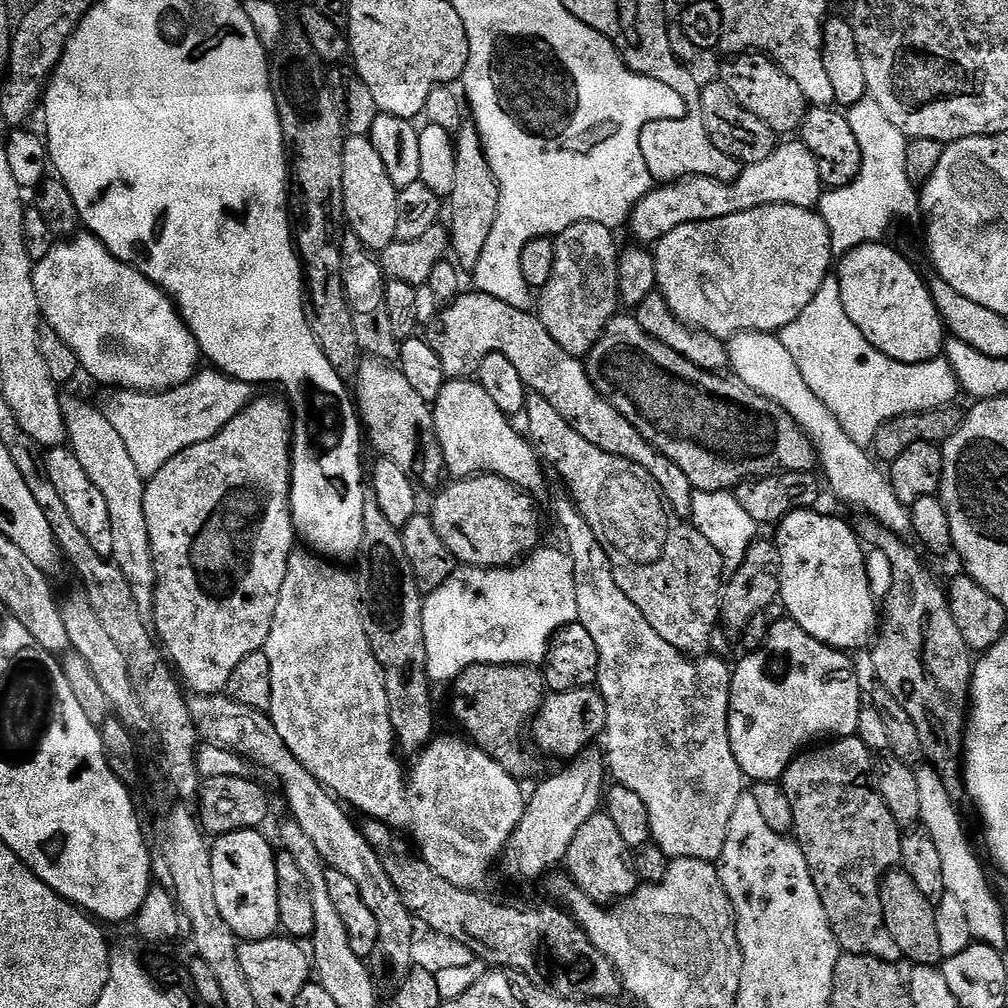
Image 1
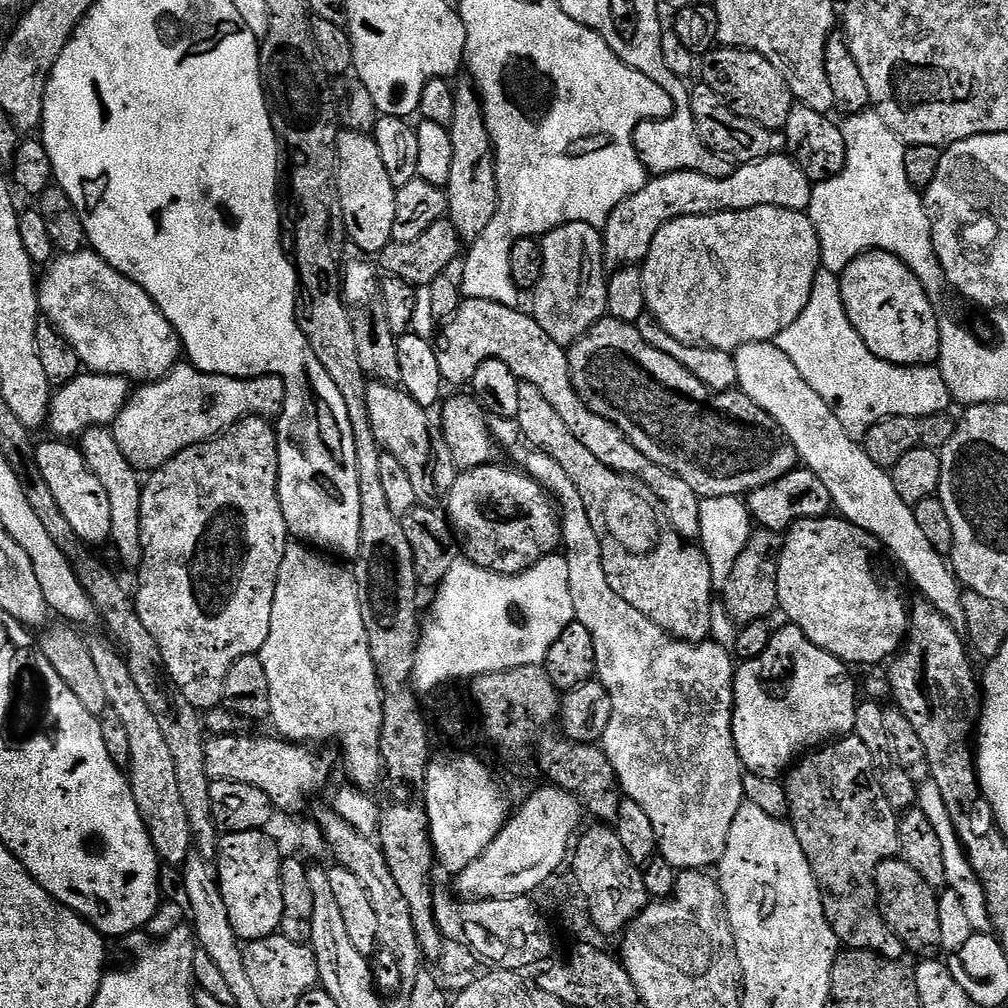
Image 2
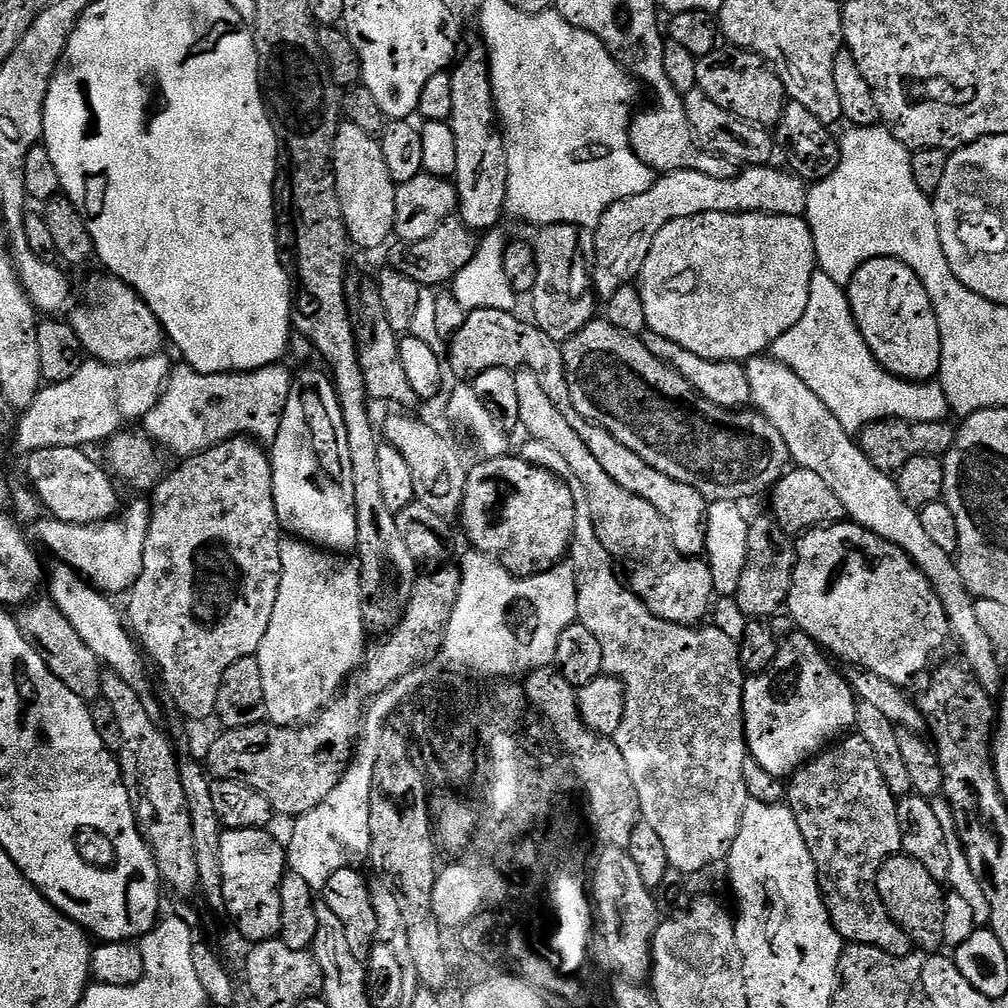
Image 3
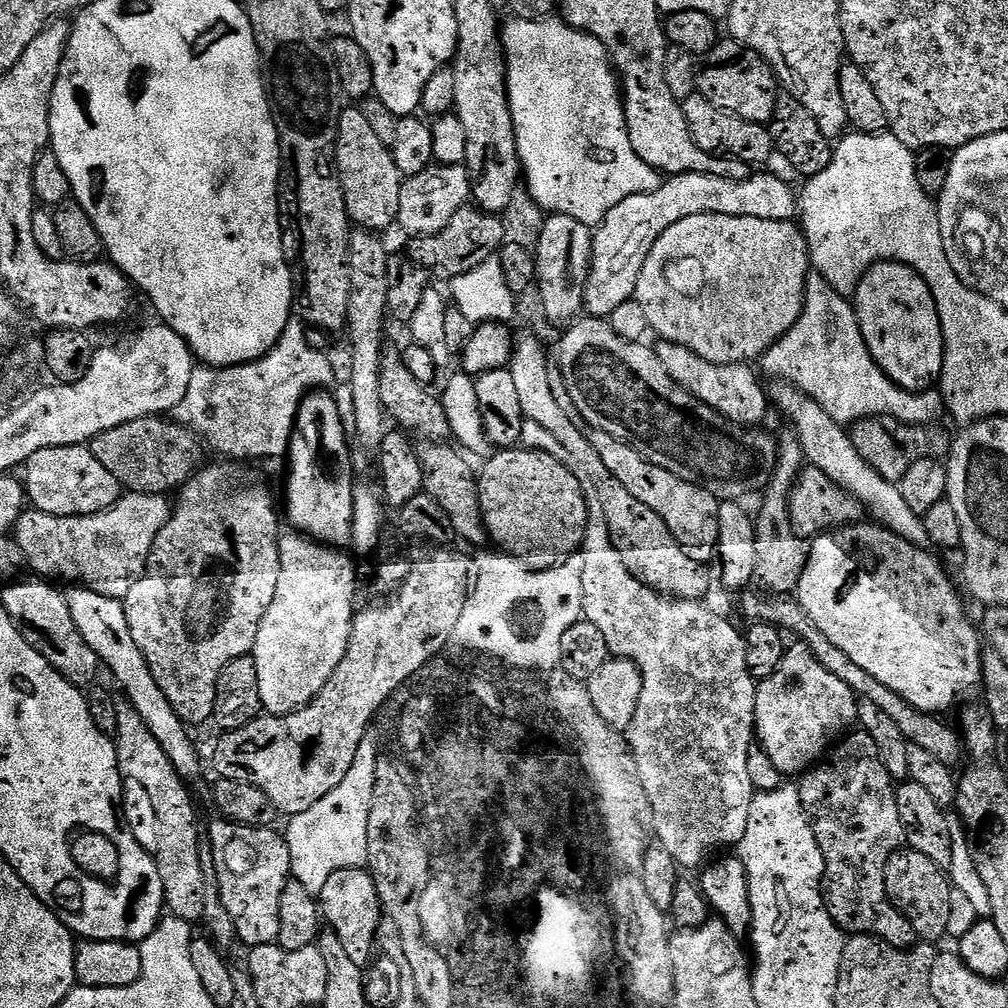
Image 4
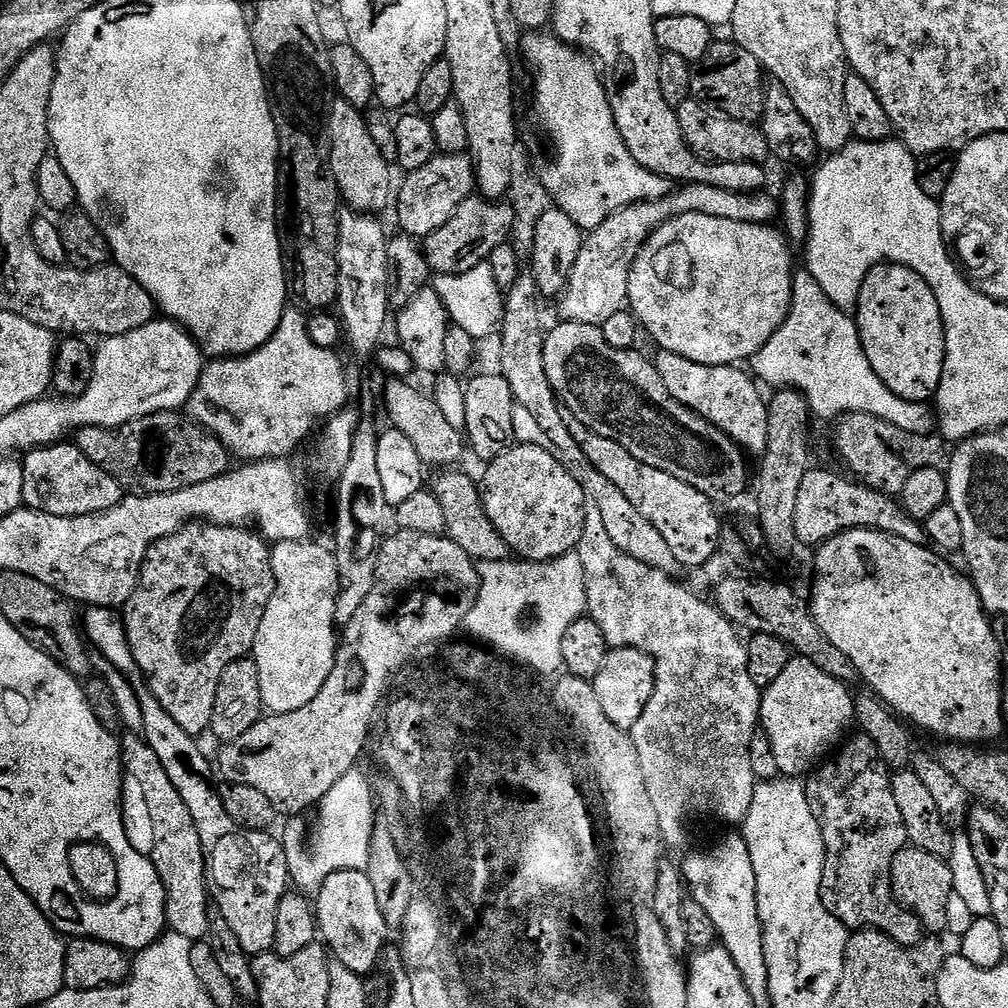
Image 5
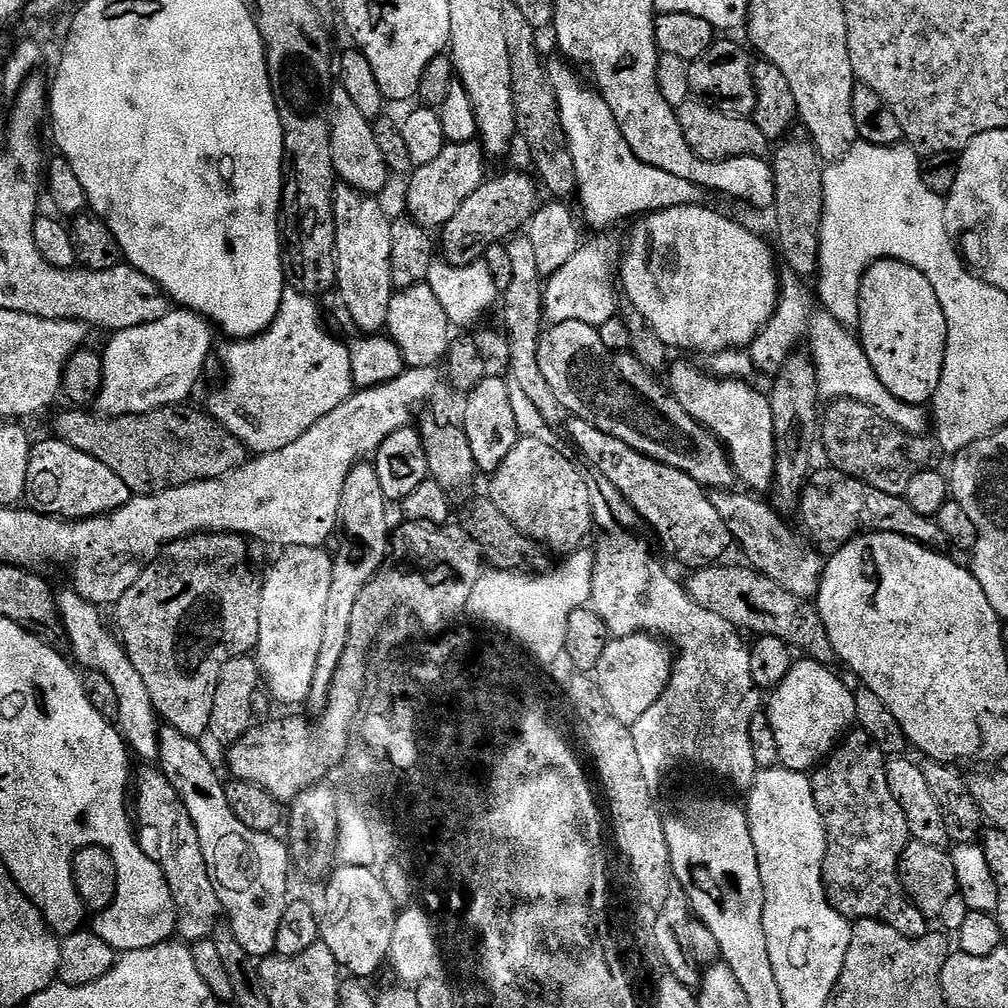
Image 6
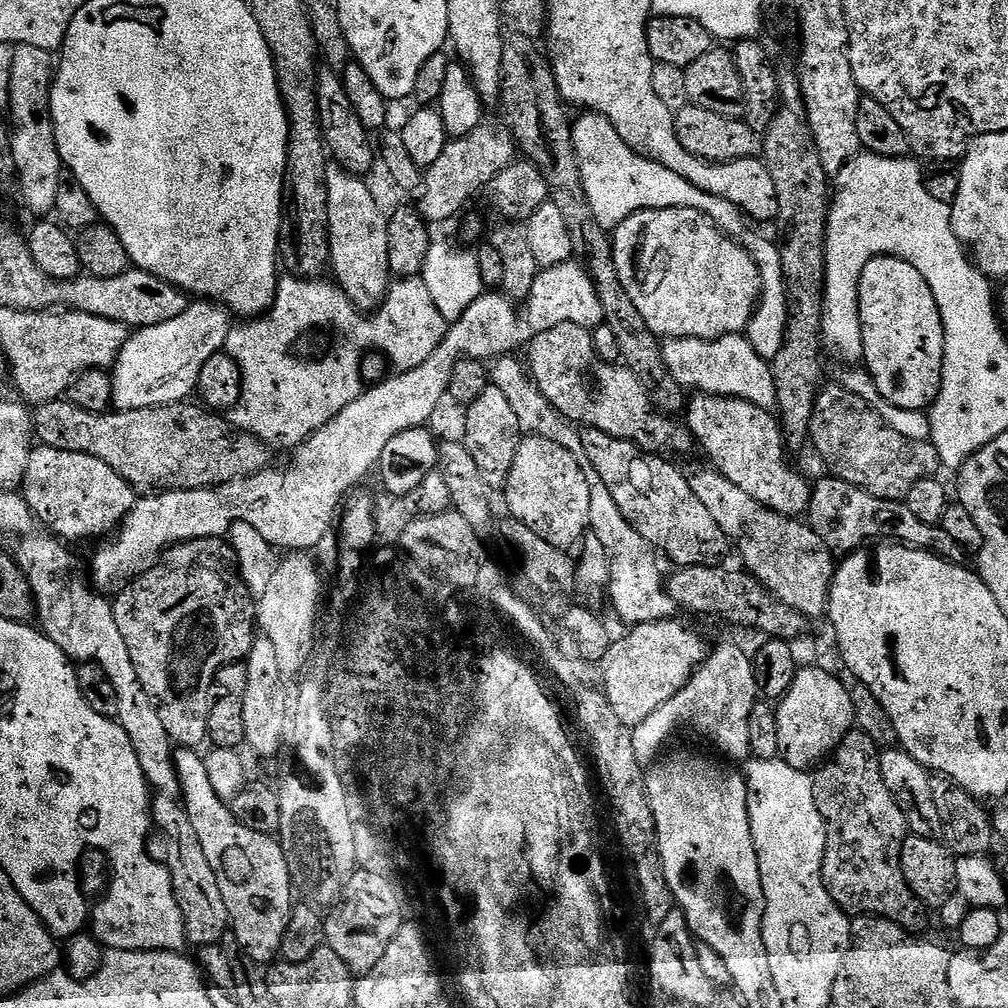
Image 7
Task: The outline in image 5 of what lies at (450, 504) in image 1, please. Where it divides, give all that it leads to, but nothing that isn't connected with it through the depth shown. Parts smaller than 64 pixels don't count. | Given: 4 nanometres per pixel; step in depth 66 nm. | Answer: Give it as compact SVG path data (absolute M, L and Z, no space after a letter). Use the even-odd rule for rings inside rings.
M517 443L491 461L485 467L488 469L484 472L484 484L482 480L482 495L486 514L498 532L506 538L509 549L525 562L545 564L548 560L556 560L579 549L580 539L584 536L584 523L588 520L590 500L585 485L583 488L576 481L575 474L559 460L561 457L555 451L552 453L539 448L538 444Z

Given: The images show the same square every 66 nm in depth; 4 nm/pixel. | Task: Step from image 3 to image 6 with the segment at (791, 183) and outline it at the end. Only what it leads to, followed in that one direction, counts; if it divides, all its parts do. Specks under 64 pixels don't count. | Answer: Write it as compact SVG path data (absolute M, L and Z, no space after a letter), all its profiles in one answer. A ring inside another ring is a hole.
M596 234L593 240L585 239L580 248L544 285L543 319L549 325L562 322L586 322L599 328L617 315L618 273L622 263L622 240L612 234Z

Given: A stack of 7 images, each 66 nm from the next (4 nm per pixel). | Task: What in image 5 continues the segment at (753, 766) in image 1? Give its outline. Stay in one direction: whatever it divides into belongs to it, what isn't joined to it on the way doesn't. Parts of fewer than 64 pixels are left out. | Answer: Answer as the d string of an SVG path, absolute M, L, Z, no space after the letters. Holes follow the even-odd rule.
M797 655L789 659L778 678L774 678L774 682L770 682L770 686L763 689L760 697L759 727L770 738L770 746L774 746L774 759L778 762L781 777L807 777L814 766L819 765L845 739L844 731L847 730L848 723L853 723L856 715L856 701L853 693L848 693L848 688L845 681L826 674L826 670L818 670L812 660Z

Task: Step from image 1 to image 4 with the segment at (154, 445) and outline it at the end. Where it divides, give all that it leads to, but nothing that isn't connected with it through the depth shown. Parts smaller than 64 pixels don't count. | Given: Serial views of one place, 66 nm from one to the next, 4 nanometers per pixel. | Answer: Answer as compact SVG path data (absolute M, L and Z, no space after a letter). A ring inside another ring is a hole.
M293 318L288 321L276 346L257 360L248 364L235 364L232 368L193 367L186 396L174 410L176 423L189 428L207 447L209 444L214 451L221 452L224 455L221 457L236 462L283 457L292 440L292 428L296 424L296 411L300 408L301 401L309 392L323 389L332 380L331 362L318 349L312 348L304 331L305 325Z

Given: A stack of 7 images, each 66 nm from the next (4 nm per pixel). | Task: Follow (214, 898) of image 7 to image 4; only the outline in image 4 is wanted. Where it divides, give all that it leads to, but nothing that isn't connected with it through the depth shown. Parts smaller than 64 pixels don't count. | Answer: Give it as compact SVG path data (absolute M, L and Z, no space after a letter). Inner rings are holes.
M127 702L117 703L118 726L114 743L120 784L124 787L122 815L134 838L152 855L162 878L164 903L173 916L189 922L202 921L202 886L204 871L200 861L202 828L196 825L196 808L192 805L189 785L174 770L166 750L158 746L154 734L142 722L142 714Z

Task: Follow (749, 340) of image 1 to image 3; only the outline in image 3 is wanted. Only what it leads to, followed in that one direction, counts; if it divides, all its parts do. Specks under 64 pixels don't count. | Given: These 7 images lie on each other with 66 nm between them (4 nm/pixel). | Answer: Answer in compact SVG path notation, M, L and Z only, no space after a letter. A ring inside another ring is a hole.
M761 354L753 356L751 360L747 361L746 367L752 394L751 403L754 405L755 411L761 412L778 429L778 434L782 434L782 438L786 438L791 463L806 470L814 470L814 474L819 474L826 481L826 486L830 486L830 490L834 490L834 494L838 494L847 519L851 523L861 524L866 530L878 534L878 538L898 546L910 557L912 563L920 567L929 582L932 583L932 589L938 594L938 598L946 610L955 639L957 636L961 646L964 647L965 661L963 660L963 663L972 673L973 678L982 686L982 690L986 690L988 696L999 697L1002 692L1000 683L1004 680L1005 665L1002 663L1000 655L994 650L994 646L990 646L990 638L982 631L982 625L974 614L976 600L969 592L966 582L962 582L960 566L954 559L953 553L934 546L934 541L926 535L926 529L922 526L919 511L906 506L906 502L902 502L902 494L898 494L895 479L889 473L878 470L878 466L874 466L874 462L870 462L870 458L866 458L866 454L854 439L853 433L842 430L842 422L838 422L838 418L834 418L834 414L830 414L830 410L826 410L826 402L822 402L822 398L818 398L818 394L814 394L814 390L810 390L810 386L806 386L806 382L802 382L802 378L798 378L798 374L794 374L794 370L790 370L790 366L786 366L771 354Z

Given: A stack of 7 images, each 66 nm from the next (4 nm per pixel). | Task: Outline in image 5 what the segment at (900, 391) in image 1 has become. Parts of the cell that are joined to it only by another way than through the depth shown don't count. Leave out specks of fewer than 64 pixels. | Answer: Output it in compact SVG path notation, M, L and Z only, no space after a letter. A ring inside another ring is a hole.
M819 290L811 291L793 291L791 318L785 320L770 342L758 350L758 354L752 356L751 375L761 385L769 384L772 390L794 388L803 393L817 421L832 422L845 412L861 412L874 414L885 425L902 432L931 433L934 420L928 417L927 407L915 404L913 400L903 400L885 386L878 374L874 374L874 366L870 366L870 358L866 358L855 319L832 304L826 294ZM827 309L828 313L821 318L820 324L794 322L803 316L808 320L816 320L820 312Z

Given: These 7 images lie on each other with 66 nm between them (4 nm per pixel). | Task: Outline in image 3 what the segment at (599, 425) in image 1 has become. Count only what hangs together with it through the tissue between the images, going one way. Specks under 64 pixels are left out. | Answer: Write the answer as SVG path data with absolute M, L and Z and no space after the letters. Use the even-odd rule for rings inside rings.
M474 310L468 312L464 323L450 339L446 348L446 364L456 376L455 379L466 380L474 378L491 368L511 368L513 370L527 370L540 377L542 390L546 390L546 398L562 410L562 418L578 430L578 438L586 442L590 454L598 458L598 466L618 482L630 494L638 494L638 498L646 498L658 514L668 523L672 535L672 545L684 556L700 558L705 555L705 540L707 538L707 512L709 501L705 500L694 486L686 486L642 462L634 450L626 450L614 434L610 434L602 426L582 418L578 410L574 410L574 402L570 398L570 386L566 378L564 365L564 349L550 334L536 327L535 323L527 319L519 320L515 311L502 310Z

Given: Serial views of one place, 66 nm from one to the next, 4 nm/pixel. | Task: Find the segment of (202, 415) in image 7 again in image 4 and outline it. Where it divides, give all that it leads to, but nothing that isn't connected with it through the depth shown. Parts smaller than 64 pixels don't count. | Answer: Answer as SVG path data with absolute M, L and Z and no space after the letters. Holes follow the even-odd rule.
M163 415L143 416L134 422L114 426L114 430L106 430L94 437L90 447L94 458L98 458L98 462L118 478L121 489L128 492L175 493L196 475L202 464L200 437L177 424L175 419Z

